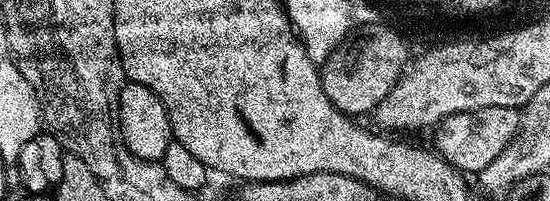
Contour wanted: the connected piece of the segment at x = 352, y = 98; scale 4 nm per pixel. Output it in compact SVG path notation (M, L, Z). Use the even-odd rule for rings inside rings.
M367 26L362 32L354 43L351 41L339 46L333 57L320 70L322 87L328 100L332 100L340 113L351 116L373 115L380 103L390 95L392 88L396 88L411 61L410 50L394 26Z

